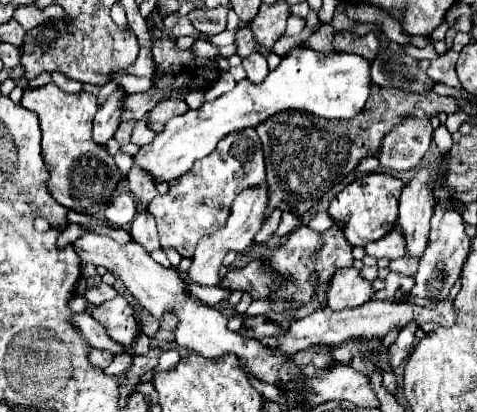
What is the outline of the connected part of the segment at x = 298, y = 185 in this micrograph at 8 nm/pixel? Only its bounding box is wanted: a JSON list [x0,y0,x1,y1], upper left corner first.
[256,84,458,222]

